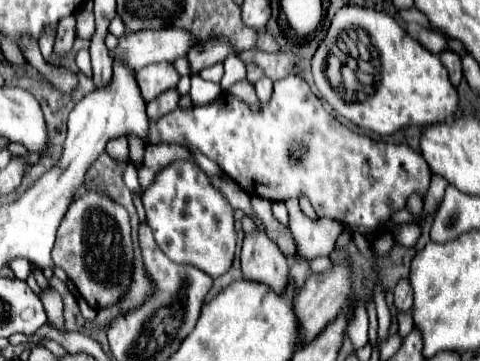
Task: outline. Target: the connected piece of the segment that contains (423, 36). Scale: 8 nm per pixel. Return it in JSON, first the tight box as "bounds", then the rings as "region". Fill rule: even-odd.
{"bounds":[418,29,448,55],"region":[[[420,29],[420,31],[418,31],[418,41],[420,41],[428,51],[432,51],[432,53],[436,53],[436,55],[440,55],[442,51],[448,49],[446,37],[442,37],[440,33],[430,31],[430,29]]]}

